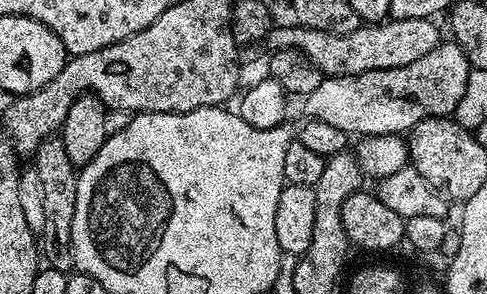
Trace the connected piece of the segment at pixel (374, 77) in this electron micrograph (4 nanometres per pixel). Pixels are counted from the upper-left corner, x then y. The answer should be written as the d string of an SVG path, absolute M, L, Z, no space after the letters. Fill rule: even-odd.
M442 42L435 46L435 50L431 50L427 54L423 54L423 58L415 58L415 62L407 62L407 66L399 66L398 68L388 68L387 70L371 70L364 72L358 76L326 76L319 82L319 86L315 86L315 90L311 90L309 96L304 97L303 104L309 111L308 115L315 120L322 120L331 126L339 126L339 130L350 134L356 134L358 137L366 136L386 136L392 134L405 134L412 130L419 122L423 122L432 116L444 116L446 114L456 113L459 98L463 98L463 90L467 90L467 78L470 74L469 60L463 54L460 46L452 42Z

